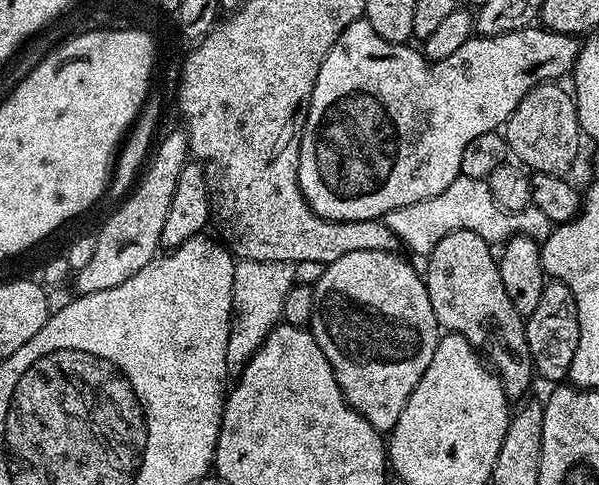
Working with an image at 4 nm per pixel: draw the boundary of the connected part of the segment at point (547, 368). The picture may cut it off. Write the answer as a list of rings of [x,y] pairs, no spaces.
[[[548,279],[541,290],[541,302],[537,302],[537,310],[525,318],[525,327],[527,349],[534,371],[538,375],[540,372],[547,380],[555,380],[551,382],[566,381],[579,341],[577,302],[573,298],[573,290],[569,290],[569,286],[565,286],[562,280]]]

